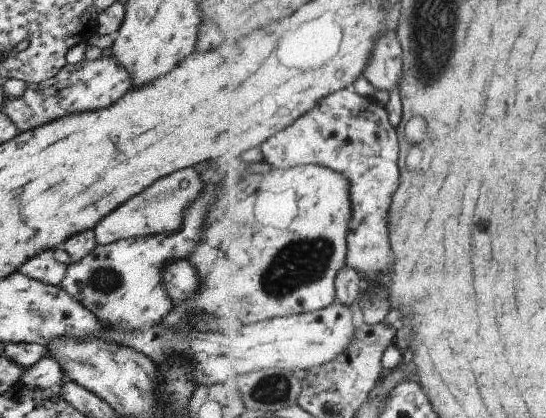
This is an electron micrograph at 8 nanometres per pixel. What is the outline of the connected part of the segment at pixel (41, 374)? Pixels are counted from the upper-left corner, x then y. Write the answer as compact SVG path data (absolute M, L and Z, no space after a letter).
M47 355L30 367L24 368L18 376L17 383L26 389L54 389L66 380L58 363Z

